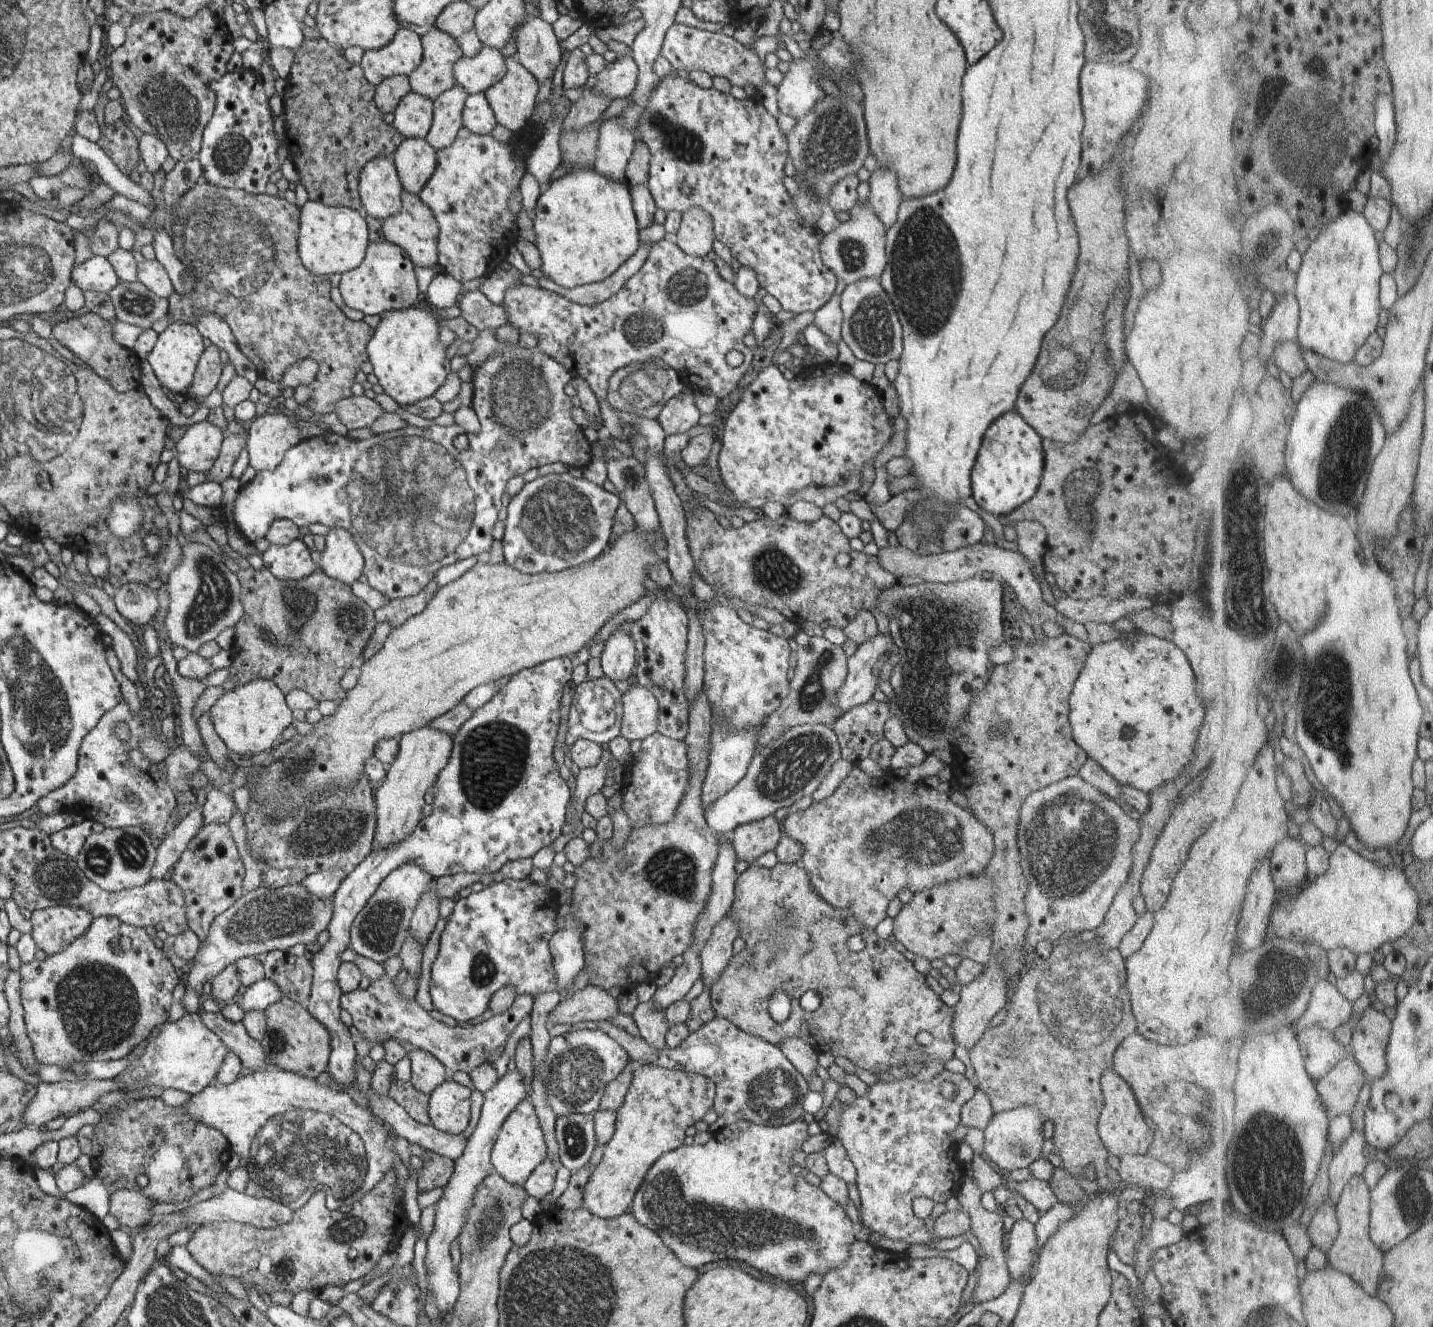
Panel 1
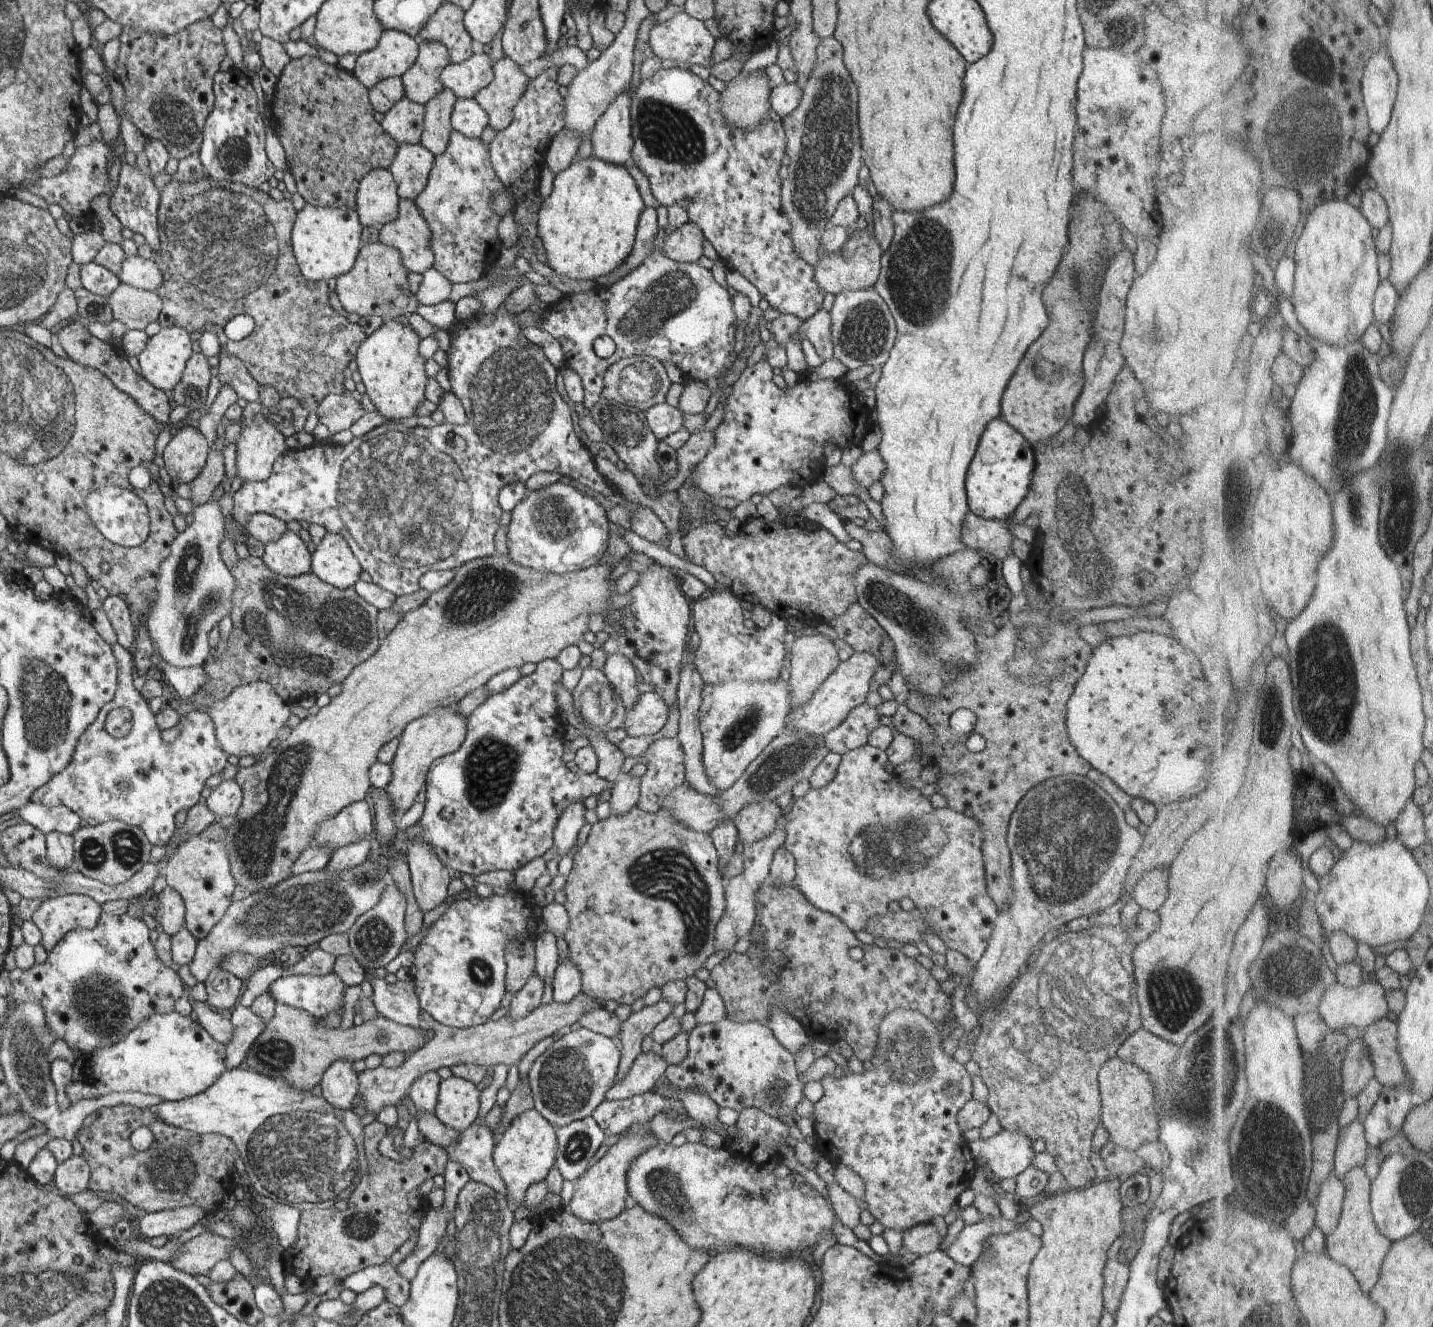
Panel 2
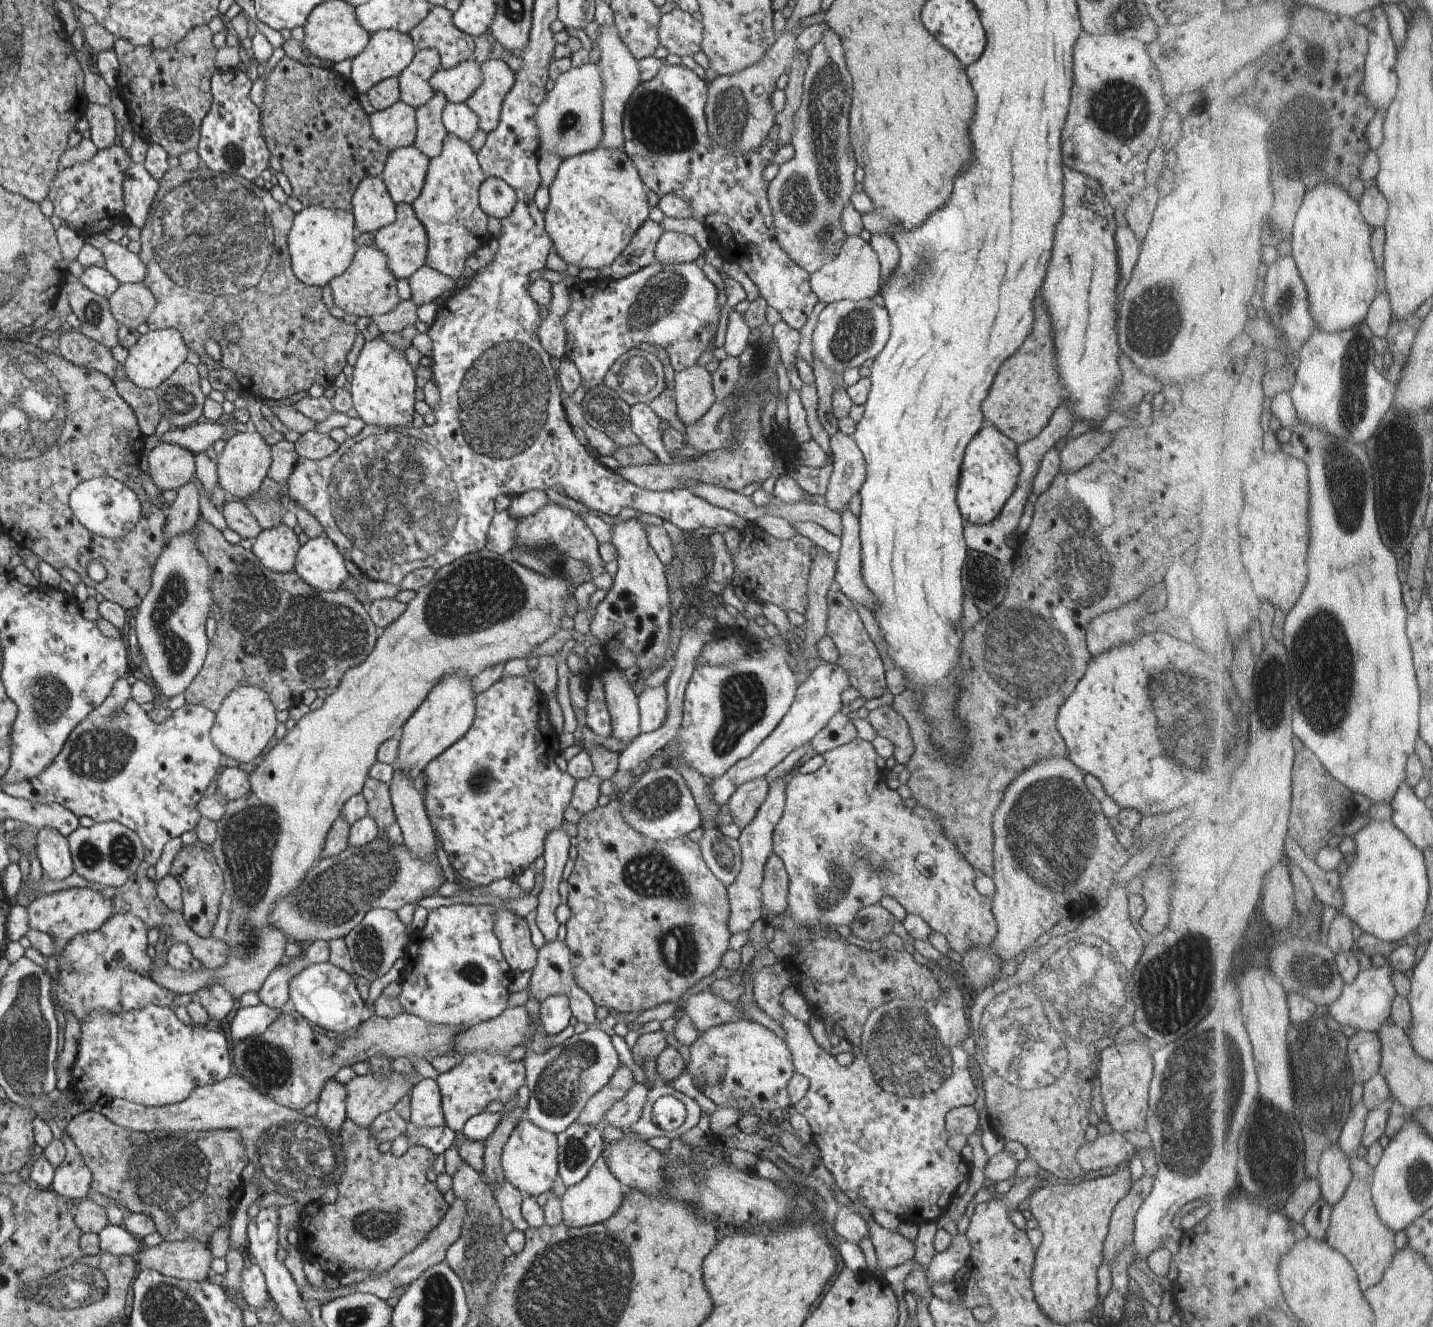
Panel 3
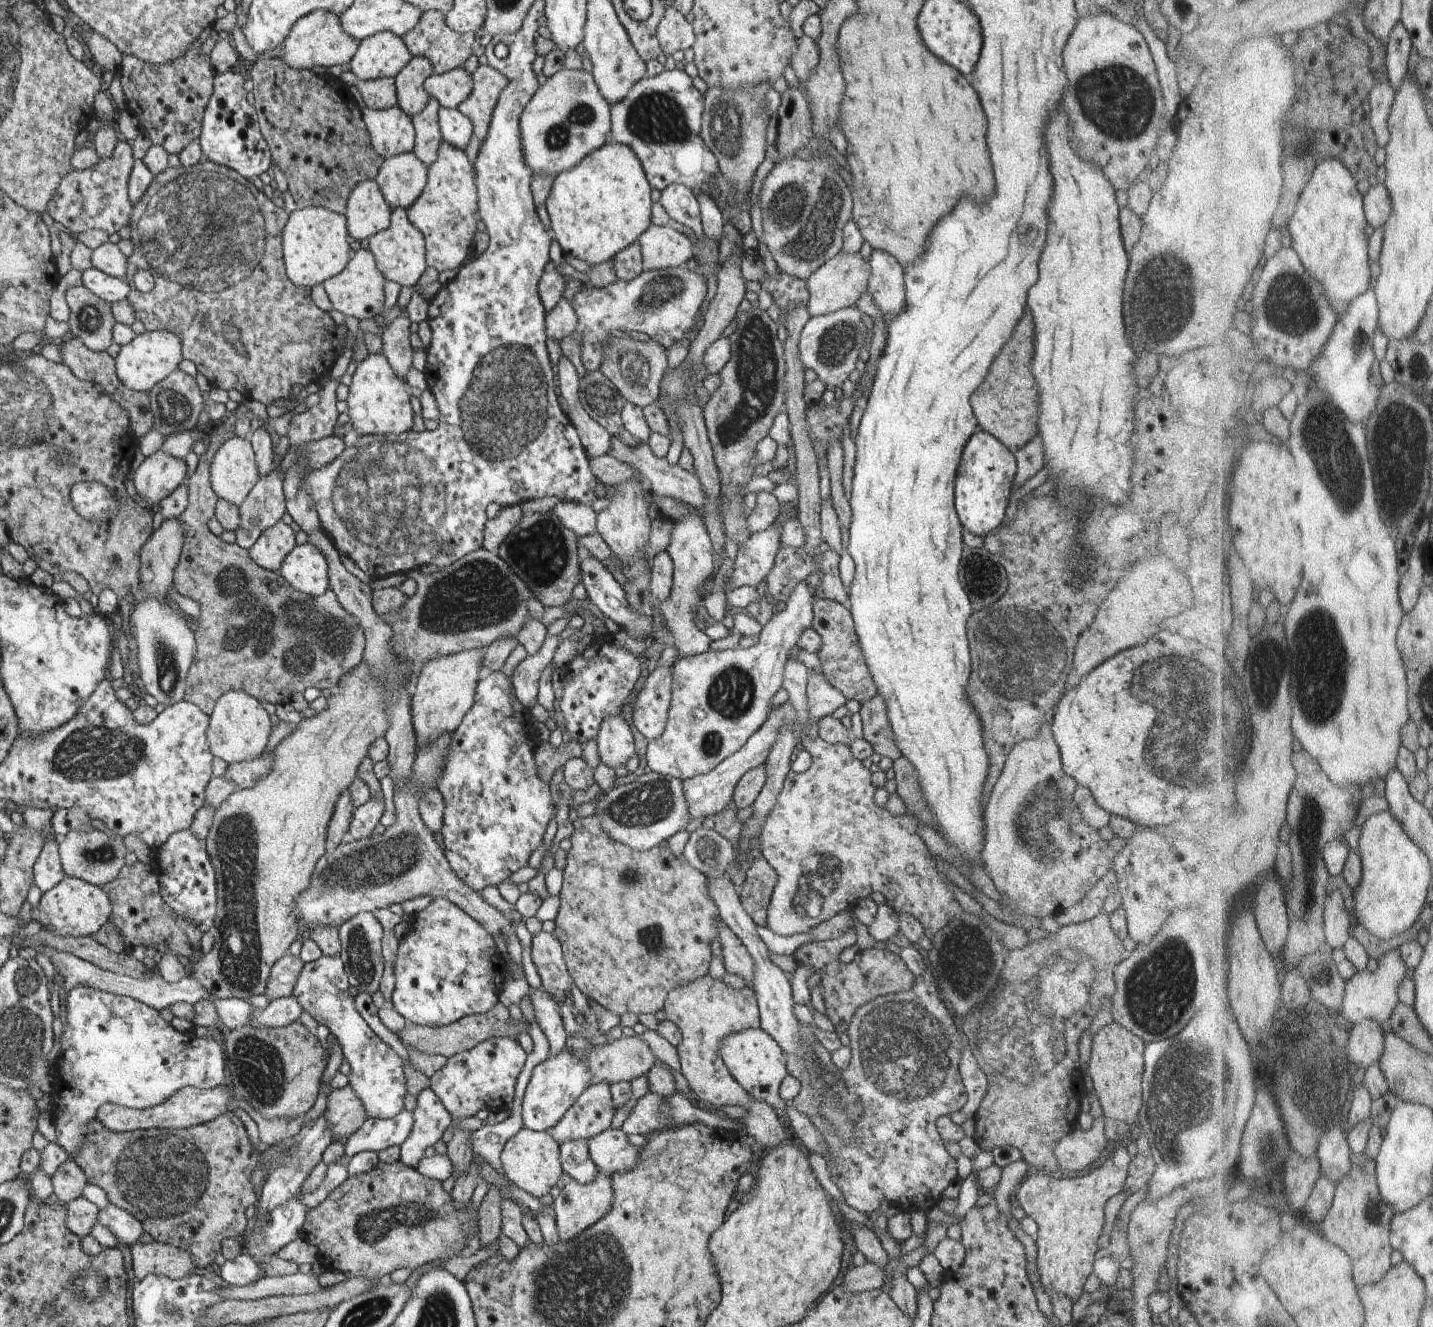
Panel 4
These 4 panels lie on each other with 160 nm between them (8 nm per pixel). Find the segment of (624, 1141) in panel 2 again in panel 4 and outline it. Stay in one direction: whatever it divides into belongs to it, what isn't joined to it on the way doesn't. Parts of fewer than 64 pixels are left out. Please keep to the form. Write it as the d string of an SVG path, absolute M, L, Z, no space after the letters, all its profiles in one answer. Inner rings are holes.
M599 1172L587 1184L579 1184L571 1178L568 1182L560 1184L558 1196L553 1200L548 1200L554 1212L554 1223L556 1224L559 1241L569 1242L582 1230L597 1222L609 1210L612 1200L611 1179L599 1174Z

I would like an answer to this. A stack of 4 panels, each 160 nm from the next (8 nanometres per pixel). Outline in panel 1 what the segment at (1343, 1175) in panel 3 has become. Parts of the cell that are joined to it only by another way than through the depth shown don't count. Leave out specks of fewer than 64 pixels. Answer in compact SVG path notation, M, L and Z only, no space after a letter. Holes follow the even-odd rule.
M1329 1200L1323 1208L1319 1209L1318 1215L1308 1228L1308 1233L1314 1242L1314 1246L1329 1254L1334 1242L1338 1240L1340 1235L1337 1205Z

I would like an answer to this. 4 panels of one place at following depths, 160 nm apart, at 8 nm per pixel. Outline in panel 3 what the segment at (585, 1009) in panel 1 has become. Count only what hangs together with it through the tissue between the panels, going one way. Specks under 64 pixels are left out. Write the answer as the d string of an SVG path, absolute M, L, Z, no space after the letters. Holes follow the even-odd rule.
M508 1006L498 1016L461 1030L453 1038L454 1052L451 1054L461 1057L469 1054L469 1052L473 1052L473 1050L487 1050L488 1052L508 1054L513 1046L525 1045L529 1038L534 1038L541 1034L542 1030L538 1022L538 1014L525 1012L523 1006ZM391 1071L389 1076L371 1076L371 1074L356 1075L345 1084L345 1118L348 1118L358 1128L367 1128L379 1118L379 1114L393 1109L395 1103L412 1088L409 1076Z

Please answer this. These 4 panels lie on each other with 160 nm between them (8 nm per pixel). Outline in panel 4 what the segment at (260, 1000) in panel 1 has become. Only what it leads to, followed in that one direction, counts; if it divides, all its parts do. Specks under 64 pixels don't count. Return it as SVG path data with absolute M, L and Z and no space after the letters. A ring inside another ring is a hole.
M322 955L314 962L305 964L295 980L292 994L301 1009L316 1023L327 1027L339 1043L349 1066L347 1084L359 1098L365 1118L393 1118L403 1109L403 1098L407 1092L402 1070L405 1062L381 1042L359 1016L353 1004L354 995L347 990L349 986L345 968L338 956Z

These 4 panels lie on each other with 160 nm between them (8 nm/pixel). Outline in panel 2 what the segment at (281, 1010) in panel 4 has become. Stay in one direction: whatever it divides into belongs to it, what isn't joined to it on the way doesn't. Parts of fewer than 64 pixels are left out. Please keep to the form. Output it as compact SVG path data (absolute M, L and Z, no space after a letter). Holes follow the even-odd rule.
M237 1002L230 1013L232 1039L226 1044L225 1062L227 1071L243 1066L246 1052L254 1038L263 1030L261 1019L247 1007Z

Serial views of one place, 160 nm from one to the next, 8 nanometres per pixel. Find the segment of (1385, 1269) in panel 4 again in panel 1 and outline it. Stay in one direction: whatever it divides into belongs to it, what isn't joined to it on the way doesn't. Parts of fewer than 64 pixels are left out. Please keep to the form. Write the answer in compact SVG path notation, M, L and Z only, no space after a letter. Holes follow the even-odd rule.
M1364 1175L1354 1176L1337 1204L1340 1235L1329 1252L1330 1265L1354 1278L1369 1294L1377 1296L1386 1265L1386 1251L1379 1248L1371 1238L1372 1188Z

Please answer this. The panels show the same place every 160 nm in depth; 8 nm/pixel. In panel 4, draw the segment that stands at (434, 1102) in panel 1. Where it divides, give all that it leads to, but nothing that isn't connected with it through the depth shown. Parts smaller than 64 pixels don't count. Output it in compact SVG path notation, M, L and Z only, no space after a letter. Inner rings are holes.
M489 1037L474 1048L447 1057L447 1062L429 1077L429 1088L439 1098L452 1120L473 1117L475 1112L486 1109L497 1113L506 1111L514 1097L517 1076L526 1054L517 1041L509 1037Z

